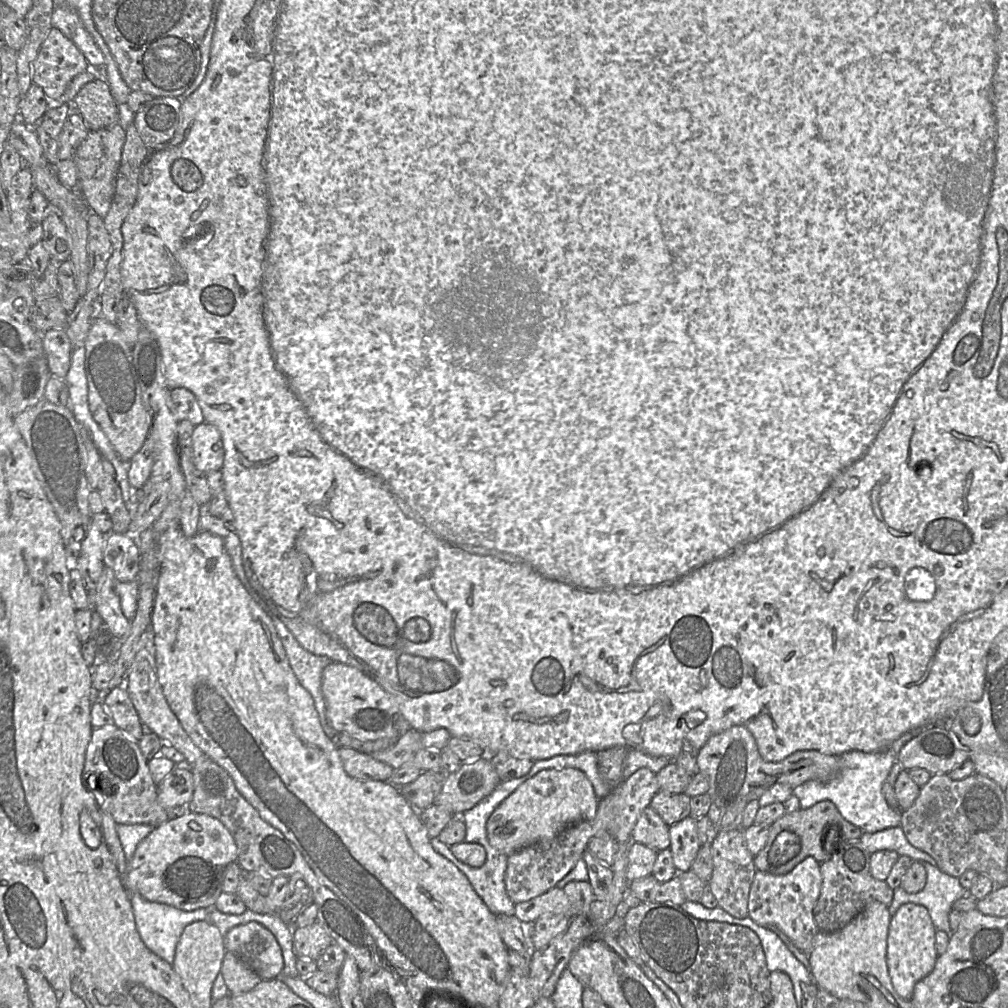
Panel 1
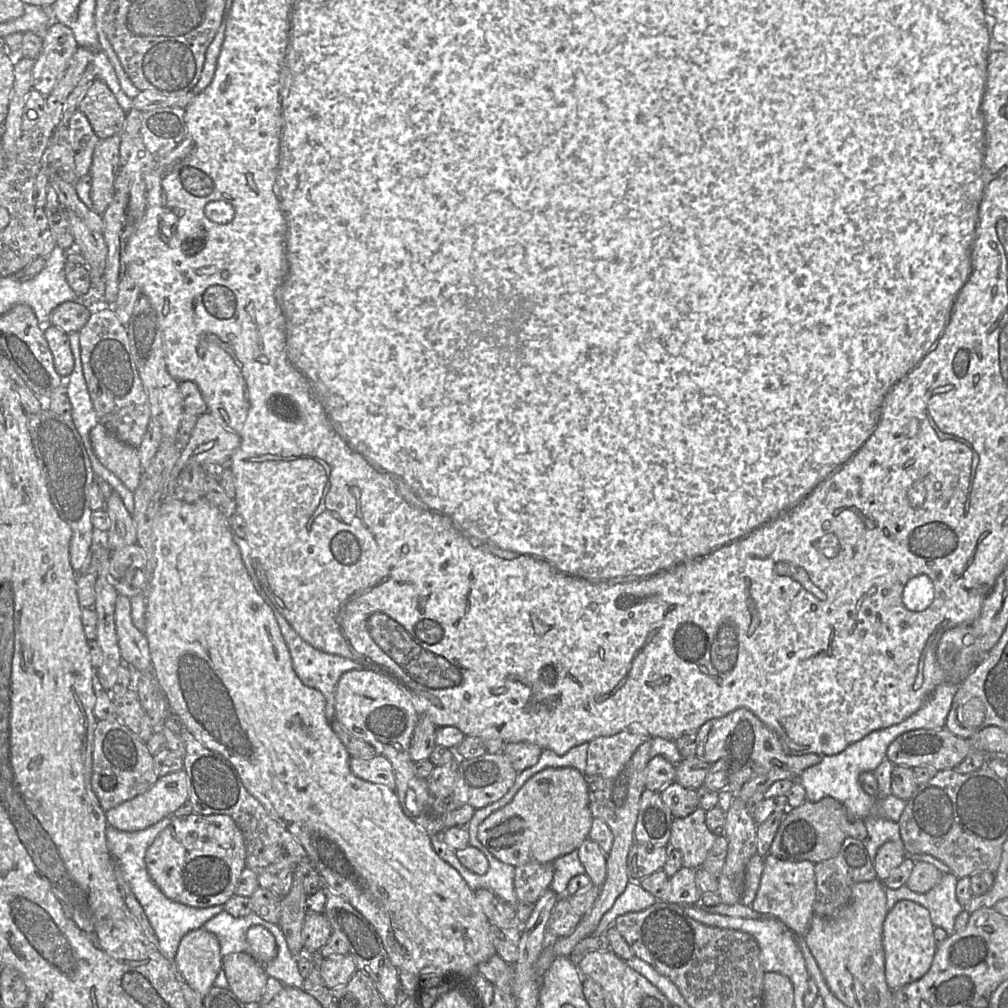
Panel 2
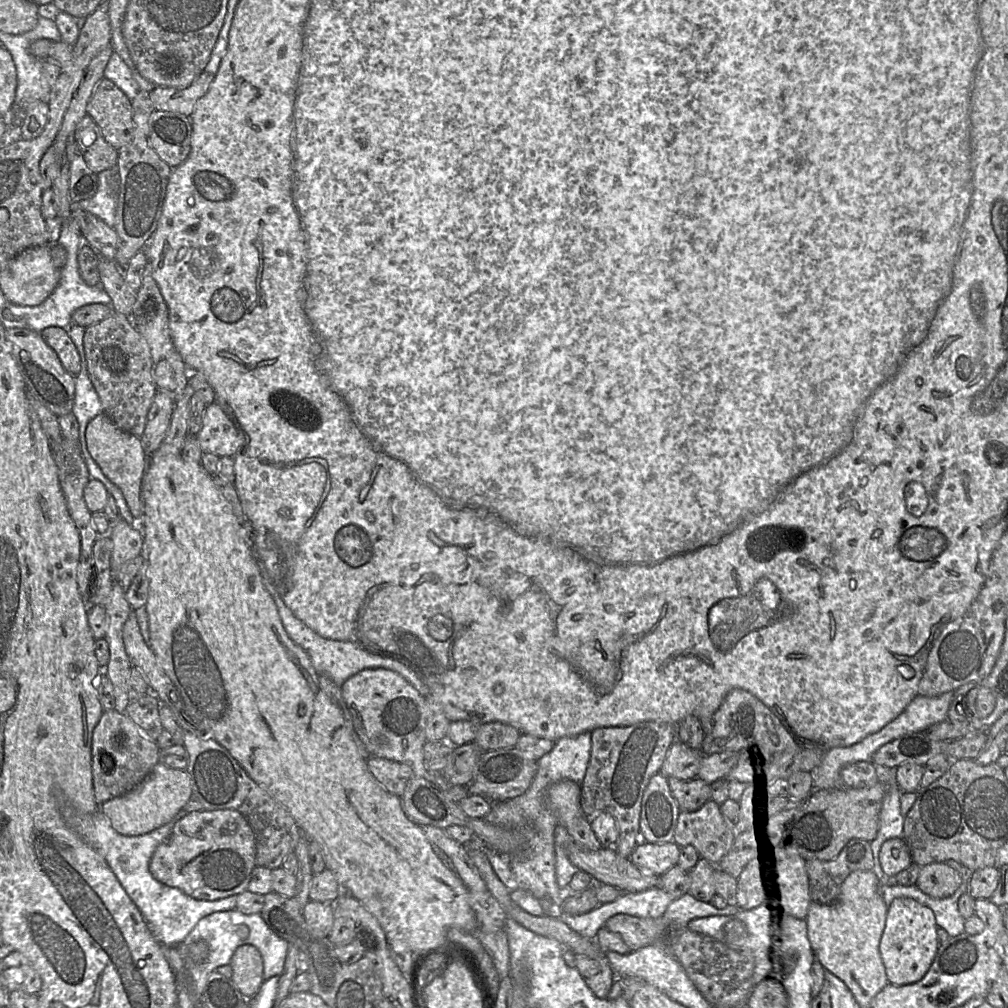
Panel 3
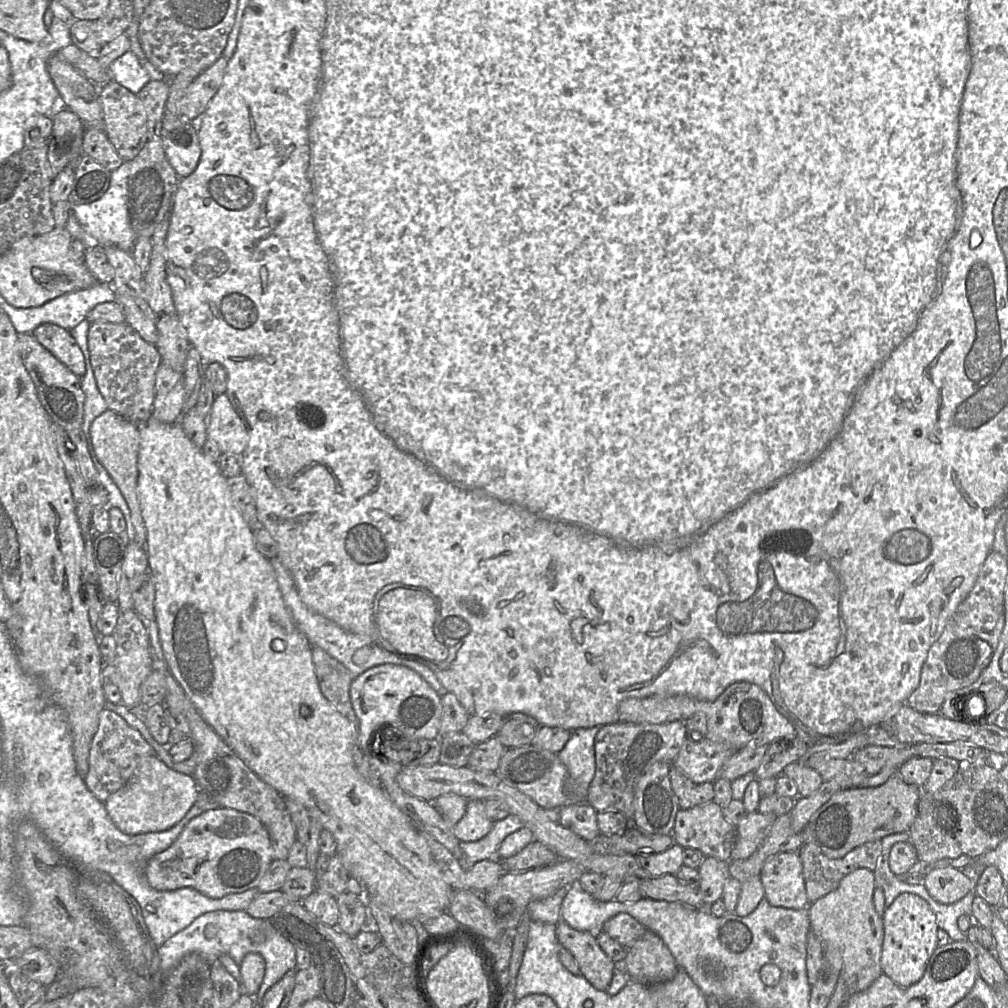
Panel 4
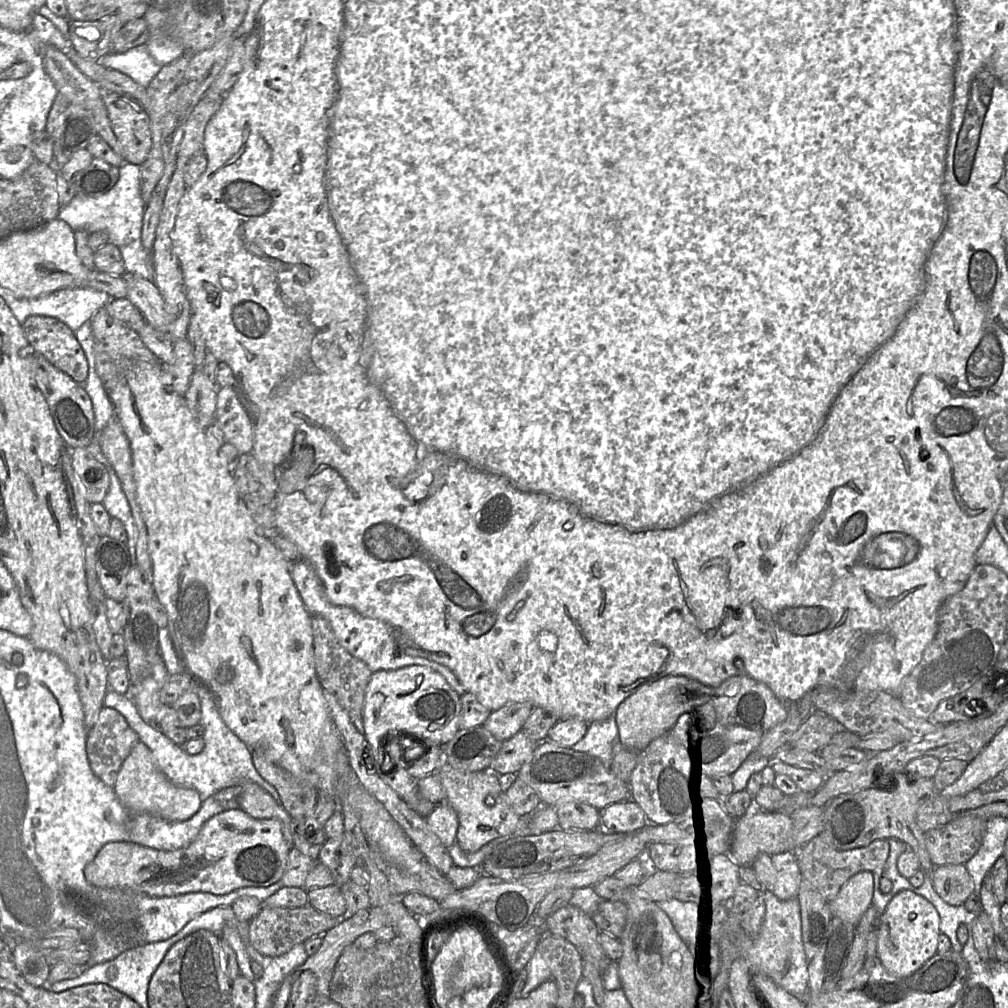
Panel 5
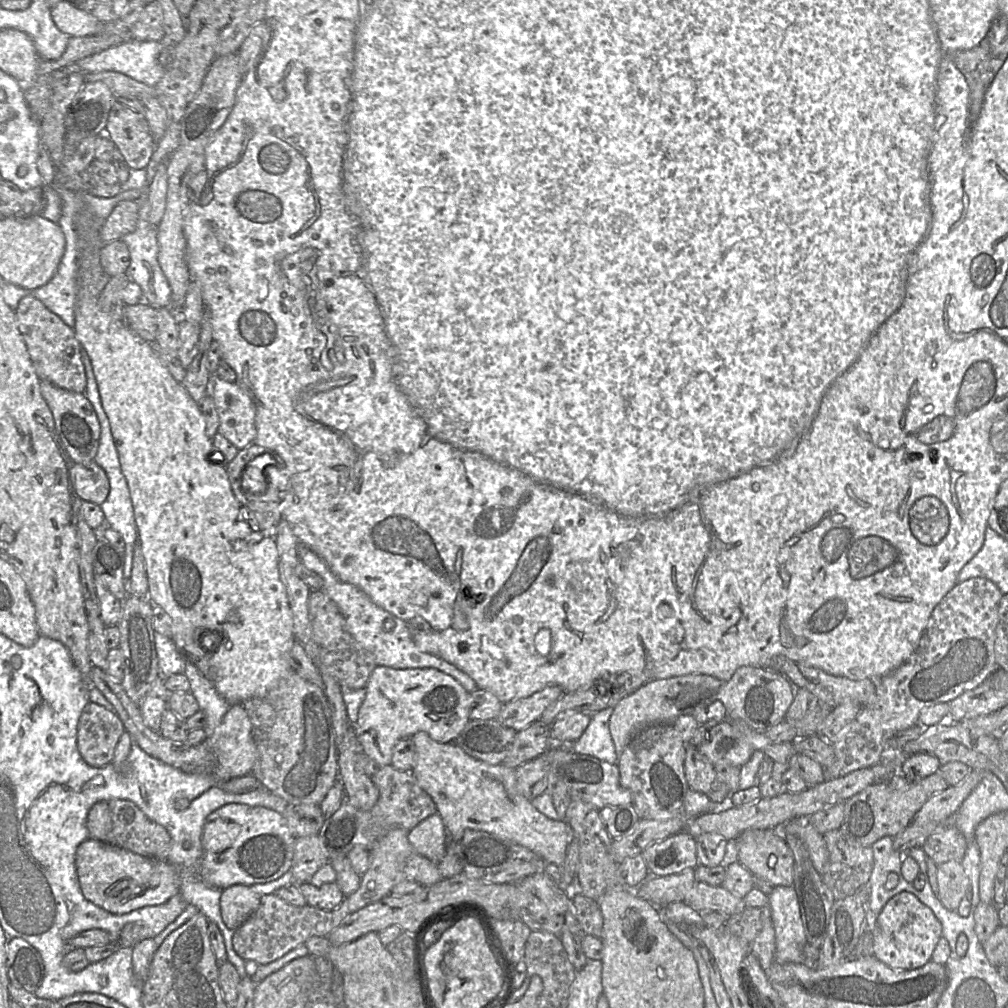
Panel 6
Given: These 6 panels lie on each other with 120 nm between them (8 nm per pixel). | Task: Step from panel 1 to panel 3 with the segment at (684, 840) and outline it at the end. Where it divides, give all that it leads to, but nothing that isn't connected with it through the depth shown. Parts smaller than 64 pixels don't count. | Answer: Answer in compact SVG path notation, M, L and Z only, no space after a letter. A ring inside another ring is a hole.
M710 799L695 812L680 812L672 841L679 847L693 846L701 858L717 865L732 847L736 833L726 824L720 806Z

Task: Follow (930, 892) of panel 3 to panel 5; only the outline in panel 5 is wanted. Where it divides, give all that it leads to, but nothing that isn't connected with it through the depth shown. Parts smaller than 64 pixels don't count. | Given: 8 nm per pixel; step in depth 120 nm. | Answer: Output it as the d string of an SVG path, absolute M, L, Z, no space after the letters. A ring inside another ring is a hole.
M965 864L936 866L931 880L937 894L952 906L960 906L974 893L974 882Z

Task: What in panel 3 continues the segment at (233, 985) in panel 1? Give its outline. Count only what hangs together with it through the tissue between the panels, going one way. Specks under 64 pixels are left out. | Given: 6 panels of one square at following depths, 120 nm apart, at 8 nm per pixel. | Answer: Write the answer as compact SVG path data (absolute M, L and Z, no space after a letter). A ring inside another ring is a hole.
M253 945L239 946L231 959L232 980L246 1000L250 1000L264 982L263 960Z

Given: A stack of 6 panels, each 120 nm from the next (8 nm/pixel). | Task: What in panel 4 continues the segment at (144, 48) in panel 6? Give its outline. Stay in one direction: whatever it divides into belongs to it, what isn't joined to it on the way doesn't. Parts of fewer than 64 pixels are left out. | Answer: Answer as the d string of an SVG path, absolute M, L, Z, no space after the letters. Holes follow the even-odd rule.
M127 51L113 61L109 66L109 72L112 80L134 94L138 94L151 80L132 51Z

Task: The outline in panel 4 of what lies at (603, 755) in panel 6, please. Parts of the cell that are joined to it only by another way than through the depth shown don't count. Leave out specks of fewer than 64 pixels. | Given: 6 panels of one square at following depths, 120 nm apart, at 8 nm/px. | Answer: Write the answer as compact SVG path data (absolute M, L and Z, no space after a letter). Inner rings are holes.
M601 726L571 731L570 739L557 753L568 771L566 792L569 804L585 802L588 788L595 774L594 741Z

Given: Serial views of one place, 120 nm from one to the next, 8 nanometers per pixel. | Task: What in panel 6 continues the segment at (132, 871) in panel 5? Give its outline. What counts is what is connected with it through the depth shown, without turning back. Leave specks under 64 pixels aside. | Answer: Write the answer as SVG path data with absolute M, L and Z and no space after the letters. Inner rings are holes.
M244 804L225 805L206 818L201 840L203 855L197 874L203 882L221 890L233 885L249 886L277 880L291 869L296 839L283 815L274 810ZM87 839L77 847L75 866L85 899L113 914L160 905L180 892L181 871L178 866L99 840Z

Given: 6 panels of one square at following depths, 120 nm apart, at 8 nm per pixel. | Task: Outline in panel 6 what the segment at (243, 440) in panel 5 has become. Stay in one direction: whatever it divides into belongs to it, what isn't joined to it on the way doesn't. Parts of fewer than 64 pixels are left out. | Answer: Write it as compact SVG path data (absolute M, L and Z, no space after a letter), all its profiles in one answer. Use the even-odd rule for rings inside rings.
M211 375L208 393L212 393L218 411L218 432L239 451L254 443L257 436L256 408L250 396L236 383Z

